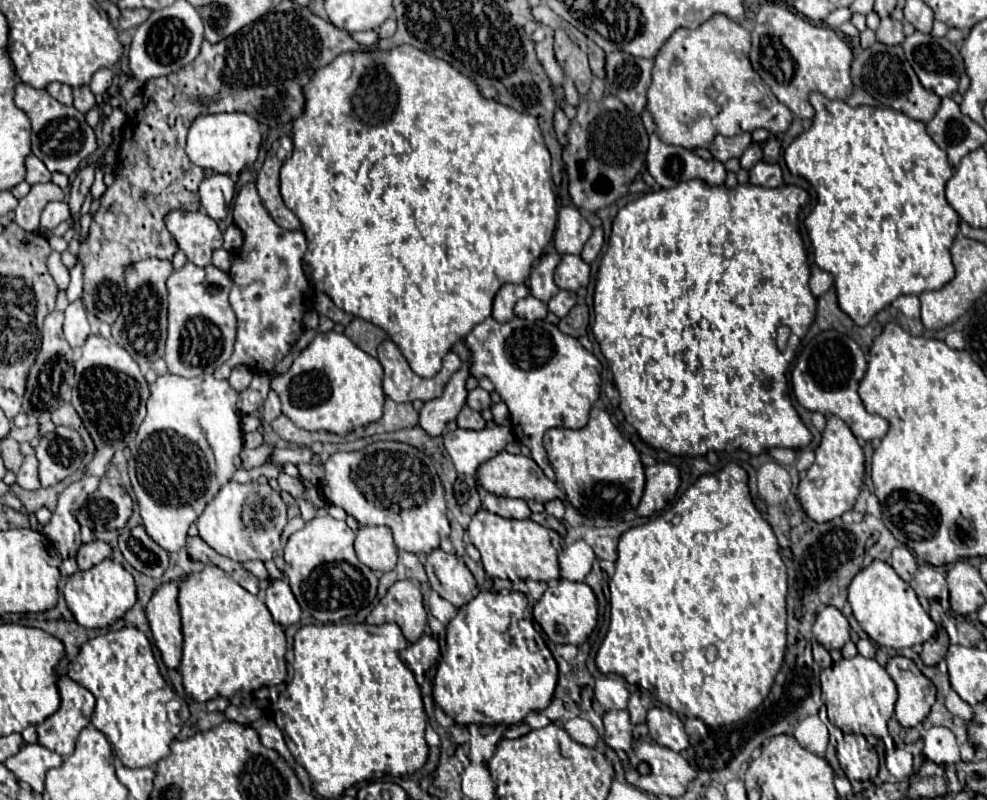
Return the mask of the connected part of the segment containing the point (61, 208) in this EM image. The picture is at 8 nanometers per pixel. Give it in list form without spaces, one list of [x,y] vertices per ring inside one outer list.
[[[49,202],[41,214],[41,228],[53,230],[65,220],[69,220],[69,206],[65,202]]]

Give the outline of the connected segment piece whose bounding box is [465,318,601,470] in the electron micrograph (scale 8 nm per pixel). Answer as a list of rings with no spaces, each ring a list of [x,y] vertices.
[[[493,318],[477,324],[467,336],[465,346],[469,350],[469,374],[473,378],[487,376],[501,400],[507,404],[511,412],[511,426],[515,438],[531,450],[531,458],[545,470],[549,466],[547,452],[543,448],[543,436],[549,428],[563,426],[563,428],[583,428],[589,420],[589,410],[597,402],[601,392],[601,362],[587,352],[577,338],[563,334],[557,326],[549,324],[547,320],[529,322],[525,318],[513,318],[511,322],[499,324]]]

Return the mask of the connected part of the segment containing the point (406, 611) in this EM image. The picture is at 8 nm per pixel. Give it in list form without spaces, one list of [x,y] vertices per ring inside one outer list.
[[[411,580],[395,582],[367,616],[367,624],[399,624],[407,642],[417,642],[427,626],[421,590]]]

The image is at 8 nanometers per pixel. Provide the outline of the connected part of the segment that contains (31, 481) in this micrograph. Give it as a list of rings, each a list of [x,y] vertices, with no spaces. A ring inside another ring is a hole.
[[[25,456],[25,462],[21,466],[21,470],[17,472],[17,484],[23,486],[25,490],[37,490],[41,488],[39,482],[39,470],[37,470],[37,458],[35,456]]]

